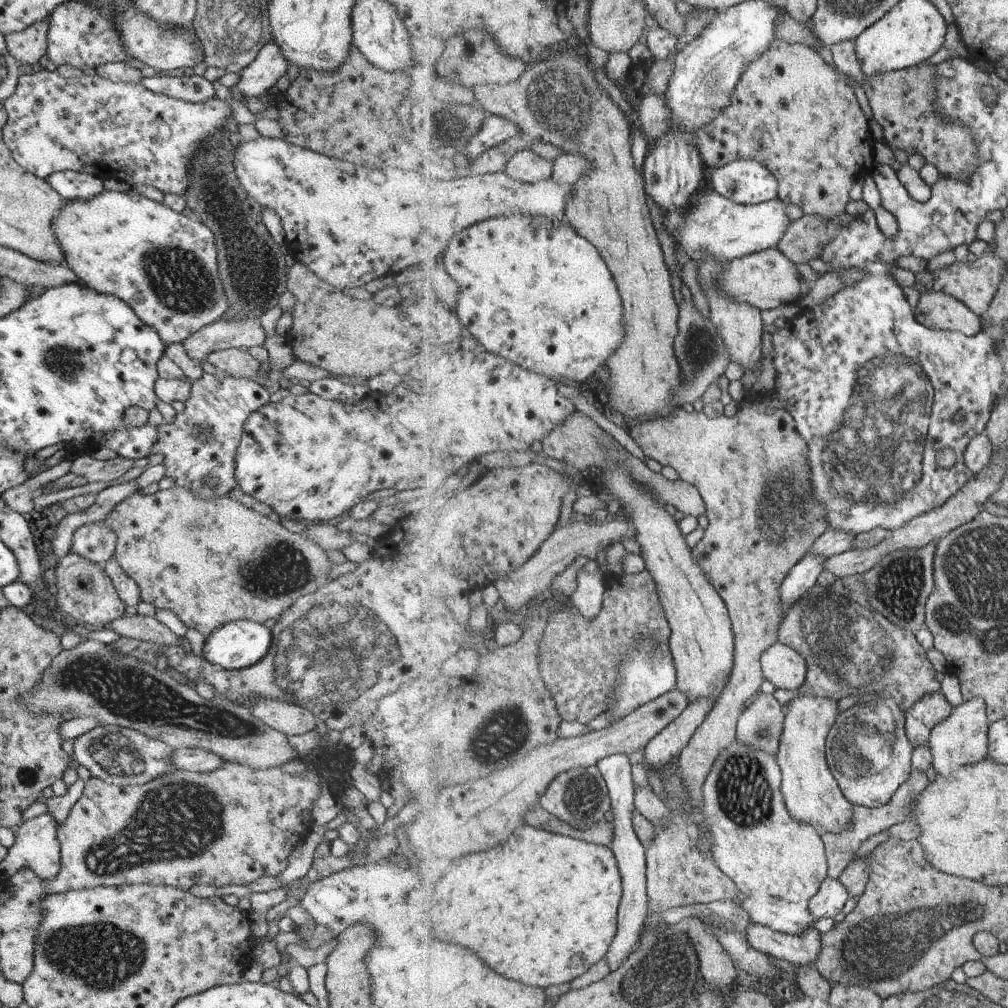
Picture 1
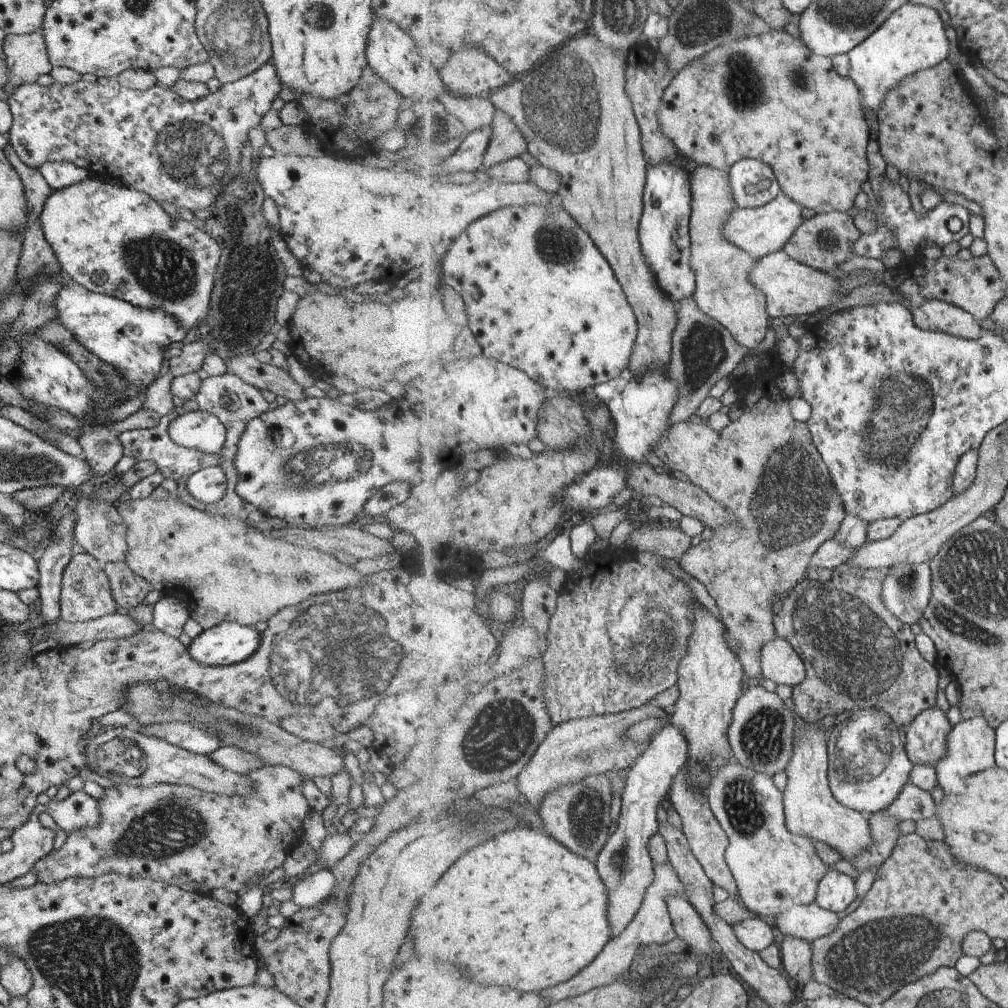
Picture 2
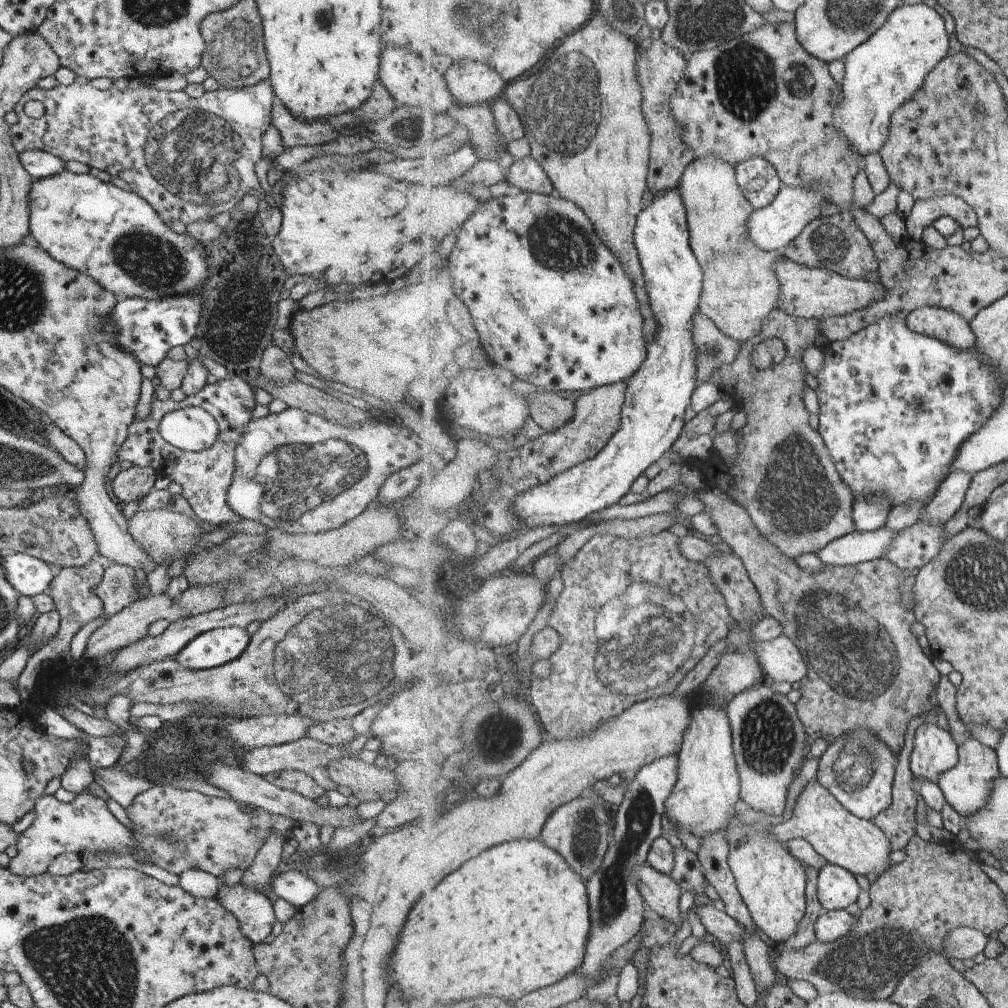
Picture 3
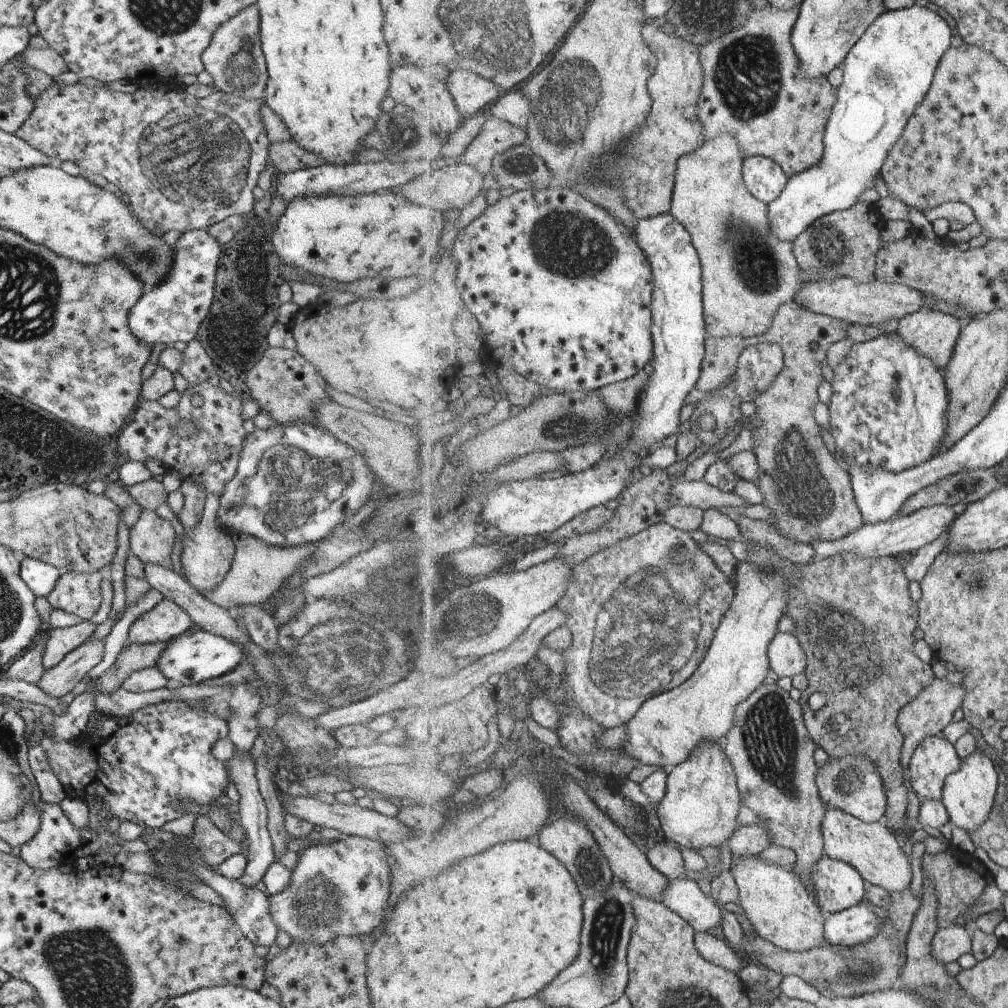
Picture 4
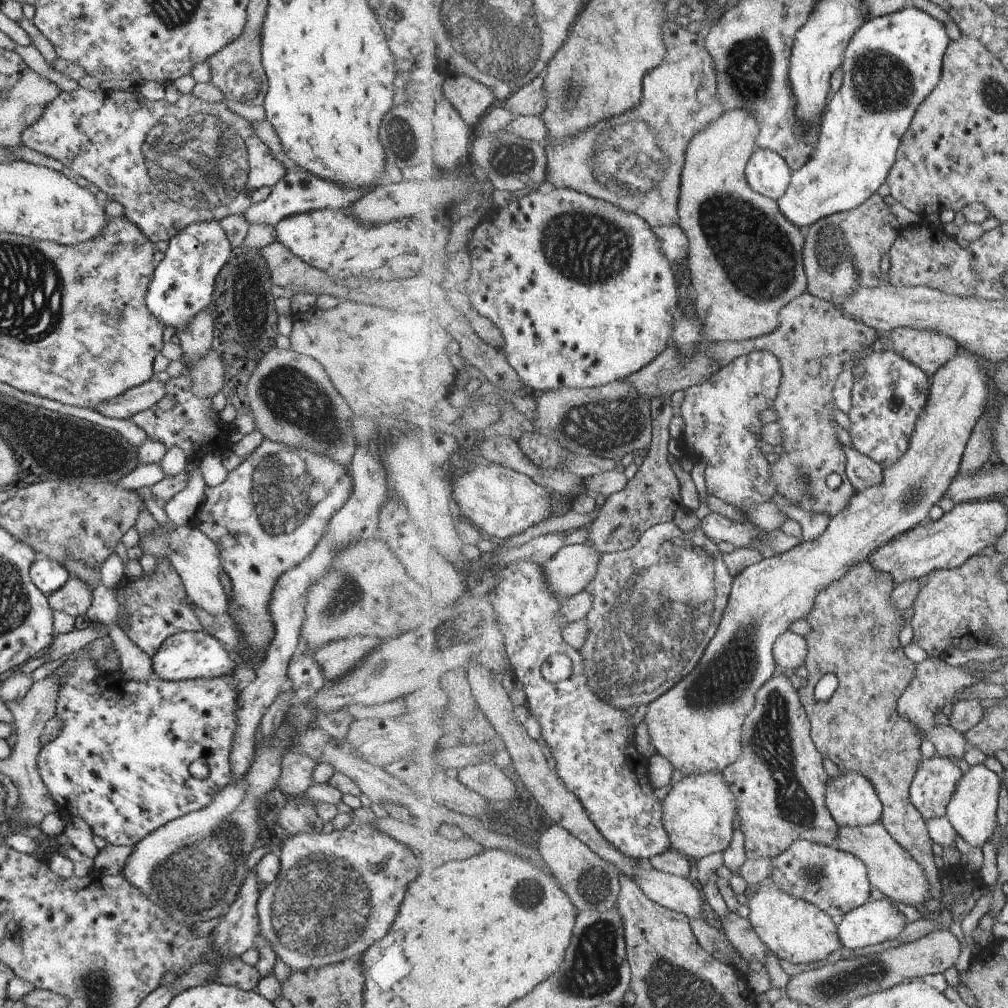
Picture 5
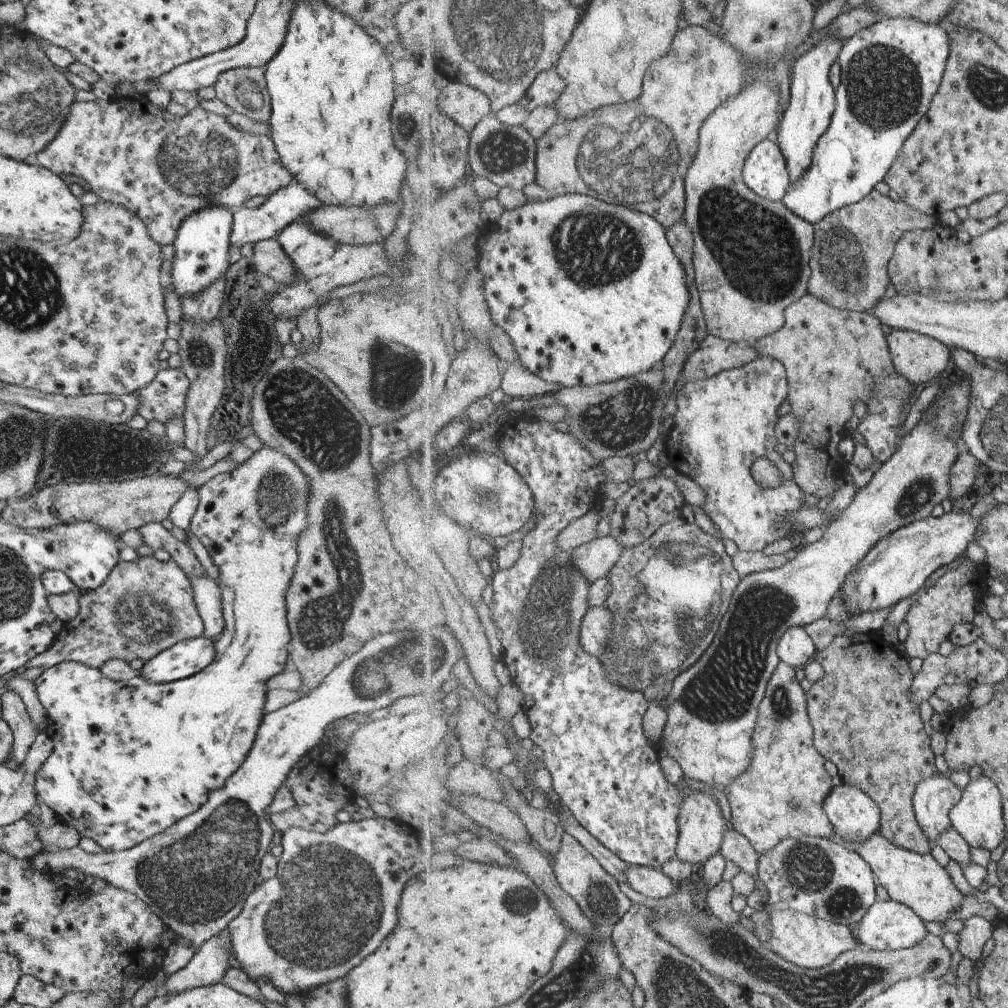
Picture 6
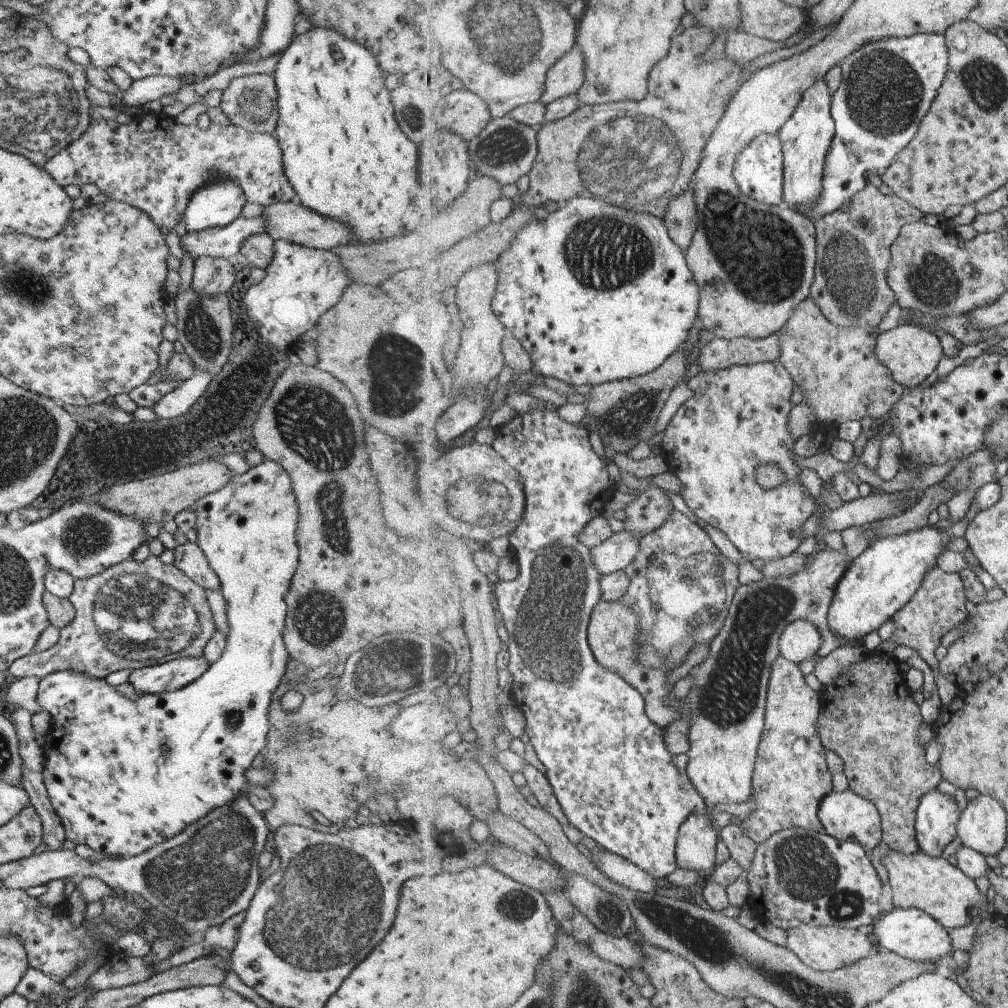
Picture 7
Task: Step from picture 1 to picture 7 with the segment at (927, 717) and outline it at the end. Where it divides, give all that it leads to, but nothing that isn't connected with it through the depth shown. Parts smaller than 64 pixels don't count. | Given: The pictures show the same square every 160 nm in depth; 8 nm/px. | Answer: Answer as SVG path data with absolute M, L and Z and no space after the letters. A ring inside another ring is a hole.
M937 789L925 795L916 816L916 833L921 852L940 857L943 850L957 838L961 816L962 812L953 796Z

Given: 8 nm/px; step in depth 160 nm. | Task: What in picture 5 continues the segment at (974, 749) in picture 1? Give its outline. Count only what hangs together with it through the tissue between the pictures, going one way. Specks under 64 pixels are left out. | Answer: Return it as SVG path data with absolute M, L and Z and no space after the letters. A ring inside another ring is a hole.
M977 764L969 768L963 775L955 791L954 798L947 807L946 816L965 841L976 847L985 846L994 838L998 830L997 812L999 812L999 775Z

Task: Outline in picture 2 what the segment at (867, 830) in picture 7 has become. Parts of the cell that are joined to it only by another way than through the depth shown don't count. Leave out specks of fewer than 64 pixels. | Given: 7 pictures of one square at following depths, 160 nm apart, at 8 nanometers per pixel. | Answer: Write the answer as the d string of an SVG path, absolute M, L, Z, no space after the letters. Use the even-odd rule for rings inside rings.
M863 711L863 715L855 716L855 720L841 729L837 740L833 734L833 748L829 746L829 782L841 804L870 817L885 811L900 797L903 788L911 782L910 774L915 768L906 749L905 735L901 736L901 732L905 731L893 720L889 726L883 724L883 716L879 716L879 712Z

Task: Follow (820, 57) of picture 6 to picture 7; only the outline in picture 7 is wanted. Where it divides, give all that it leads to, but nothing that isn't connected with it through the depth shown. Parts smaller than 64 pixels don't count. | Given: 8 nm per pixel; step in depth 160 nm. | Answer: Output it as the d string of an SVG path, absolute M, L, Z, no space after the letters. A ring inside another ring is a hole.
M822 77L803 95L802 102L798 104L795 114L779 132L786 156L784 202L803 216L807 216L805 212L812 210L818 199L822 198L822 192L824 191L827 157L830 154L830 148L834 144L834 136L836 135L836 124L832 115L832 100L833 93L830 91L826 79Z

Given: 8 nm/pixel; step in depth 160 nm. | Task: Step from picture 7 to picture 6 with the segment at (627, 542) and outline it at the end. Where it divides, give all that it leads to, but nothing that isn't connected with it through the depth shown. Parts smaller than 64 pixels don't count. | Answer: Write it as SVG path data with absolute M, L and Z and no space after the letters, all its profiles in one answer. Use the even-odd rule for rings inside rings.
M610 535L592 540L573 550L575 566L594 583L607 577L610 570L619 562L625 546L618 538Z

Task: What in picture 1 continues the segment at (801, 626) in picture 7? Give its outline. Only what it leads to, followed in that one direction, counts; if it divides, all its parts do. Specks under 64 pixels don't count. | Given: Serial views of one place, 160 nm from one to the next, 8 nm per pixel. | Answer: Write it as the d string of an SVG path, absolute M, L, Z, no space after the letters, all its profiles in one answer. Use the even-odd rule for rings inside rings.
M778 640L763 653L762 669L776 688L797 692L806 682L808 662L799 651Z

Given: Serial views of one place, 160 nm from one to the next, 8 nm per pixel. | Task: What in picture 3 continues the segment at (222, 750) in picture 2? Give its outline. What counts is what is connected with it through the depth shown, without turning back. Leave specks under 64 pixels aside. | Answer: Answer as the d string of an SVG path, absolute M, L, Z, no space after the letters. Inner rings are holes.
M305 736L299 740L283 743L282 745L251 749L249 752L243 754L243 764L241 768L259 775L260 777L284 770L301 771L308 777L311 777L316 782L317 786L328 791L329 789L335 789L336 785L327 777L325 768L327 768L327 764L333 759L340 757L349 757L346 755L346 751L343 750L342 746L329 745L326 747L319 741Z

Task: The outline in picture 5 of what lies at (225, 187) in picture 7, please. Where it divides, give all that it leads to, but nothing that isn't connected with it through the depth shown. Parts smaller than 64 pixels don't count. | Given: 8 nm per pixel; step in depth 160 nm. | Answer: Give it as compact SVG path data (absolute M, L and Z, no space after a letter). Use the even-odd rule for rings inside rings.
M218 220L188 224L167 242L163 259L154 268L144 298L149 312L164 326L173 326L174 332L185 328L194 314L207 308L216 276L227 262L231 248Z

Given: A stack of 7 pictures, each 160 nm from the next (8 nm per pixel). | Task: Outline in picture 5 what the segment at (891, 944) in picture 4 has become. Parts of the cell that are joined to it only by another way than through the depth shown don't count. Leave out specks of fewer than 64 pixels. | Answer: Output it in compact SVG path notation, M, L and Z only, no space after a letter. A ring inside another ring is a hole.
M730 912L720 919L727 940L737 948L745 960L764 962L764 958L769 952L775 955L756 933L749 918L742 918L734 912Z

